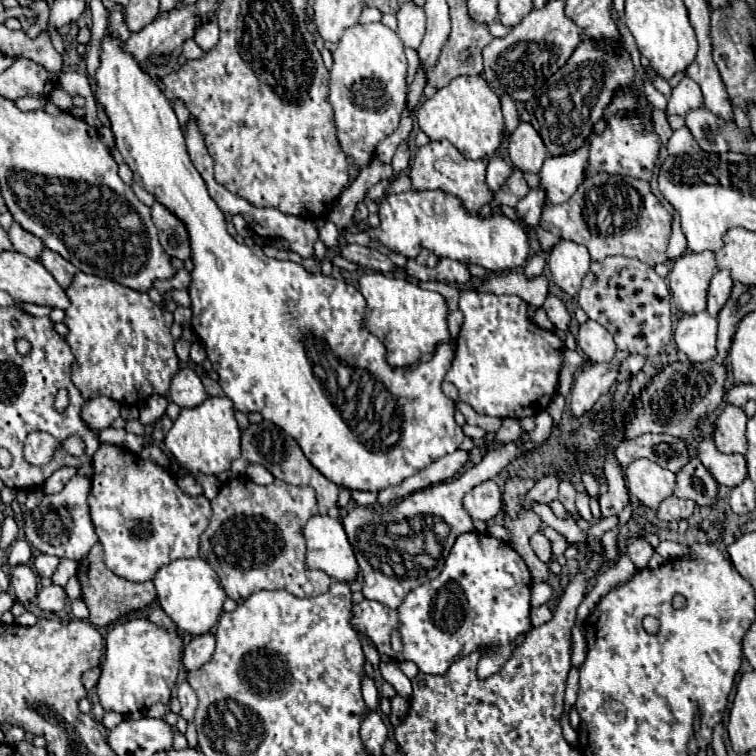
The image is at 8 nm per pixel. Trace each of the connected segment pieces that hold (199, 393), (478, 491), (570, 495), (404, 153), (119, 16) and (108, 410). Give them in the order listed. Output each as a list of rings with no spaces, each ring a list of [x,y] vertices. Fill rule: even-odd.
[[[183,367],[171,381],[169,399],[179,407],[197,407],[207,399],[207,391],[199,375],[191,367]]]
[[[485,481],[465,495],[463,505],[473,519],[489,521],[503,509],[501,489],[495,481]]]
[[[567,480],[562,481],[559,484],[558,493],[559,493],[558,499],[562,504],[564,504],[565,509],[569,513],[576,512],[577,509],[575,505],[575,499],[576,499],[577,491],[573,487],[573,485]]]
[[[401,143],[399,149],[397,149],[397,153],[393,155],[393,161],[391,161],[395,173],[403,173],[403,171],[407,171],[407,167],[409,167],[409,159],[411,159],[409,145],[407,145],[407,143]]]
[[[109,11],[107,13],[107,33],[111,33],[111,35],[117,35],[121,41],[127,41],[133,33],[129,31],[129,27],[125,25],[125,17],[123,17],[123,13],[119,13],[119,11]]]
[[[95,397],[89,401],[89,405],[83,407],[81,417],[85,419],[85,423],[89,427],[93,427],[93,431],[101,431],[111,427],[111,423],[119,417],[119,403],[111,397]]]

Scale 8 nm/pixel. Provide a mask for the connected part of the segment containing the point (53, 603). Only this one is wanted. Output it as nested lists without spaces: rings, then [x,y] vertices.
[[[61,585],[41,587],[41,591],[37,593],[37,599],[43,611],[53,611],[53,613],[59,613],[67,605],[67,595]]]

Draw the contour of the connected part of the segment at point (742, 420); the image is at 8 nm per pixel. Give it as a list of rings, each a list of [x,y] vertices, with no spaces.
[[[729,405],[713,421],[713,441],[721,453],[745,453],[747,417],[741,407]]]

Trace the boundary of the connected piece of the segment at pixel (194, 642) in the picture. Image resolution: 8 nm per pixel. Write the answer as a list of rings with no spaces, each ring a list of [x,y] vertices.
[[[205,633],[205,635],[197,635],[189,641],[189,645],[183,651],[183,669],[189,671],[197,671],[201,665],[205,665],[211,655],[213,655],[213,647],[215,647],[215,639],[213,633]]]

